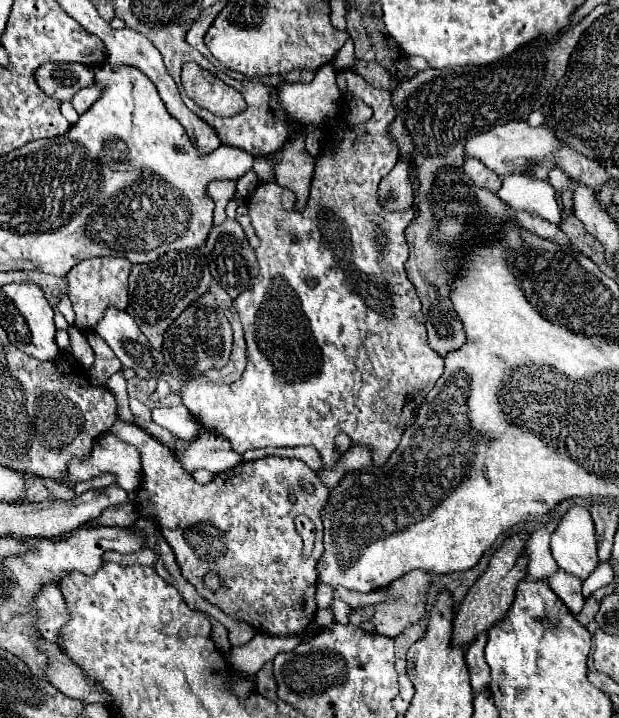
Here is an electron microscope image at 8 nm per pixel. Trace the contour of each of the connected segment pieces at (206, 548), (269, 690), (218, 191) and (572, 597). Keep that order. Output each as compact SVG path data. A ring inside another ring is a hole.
M116 420L110 432L140 450L144 482L136 498L138 510L140 514L156 516L184 578L210 604L236 620L252 624L258 632L272 636L304 632L318 610L314 598L318 582L316 562L324 552L320 512L330 494L318 474L302 460L270 456L242 462L202 486L180 466L168 446L136 424ZM300 480L310 480L316 492L308 494L300 486ZM290 494L296 496L296 504L288 500ZM300 514L308 516L316 526L316 540L308 558L302 556L302 538L294 526L294 518ZM210 572L218 574L226 586L216 592L208 590L204 576Z
M266 664L258 674L256 674L256 690L264 694L270 700L276 700L276 680L272 676L272 664Z
M216 180L208 184L208 192L212 196L212 200L216 202L216 210L214 210L214 224L220 224L226 218L226 204L228 200L236 194L236 182L232 180Z
M560 570L554 572L550 578L548 578L548 584L550 588L562 598L562 602L572 610L572 614L578 614L582 604L584 604L584 596L582 596L582 580Z

